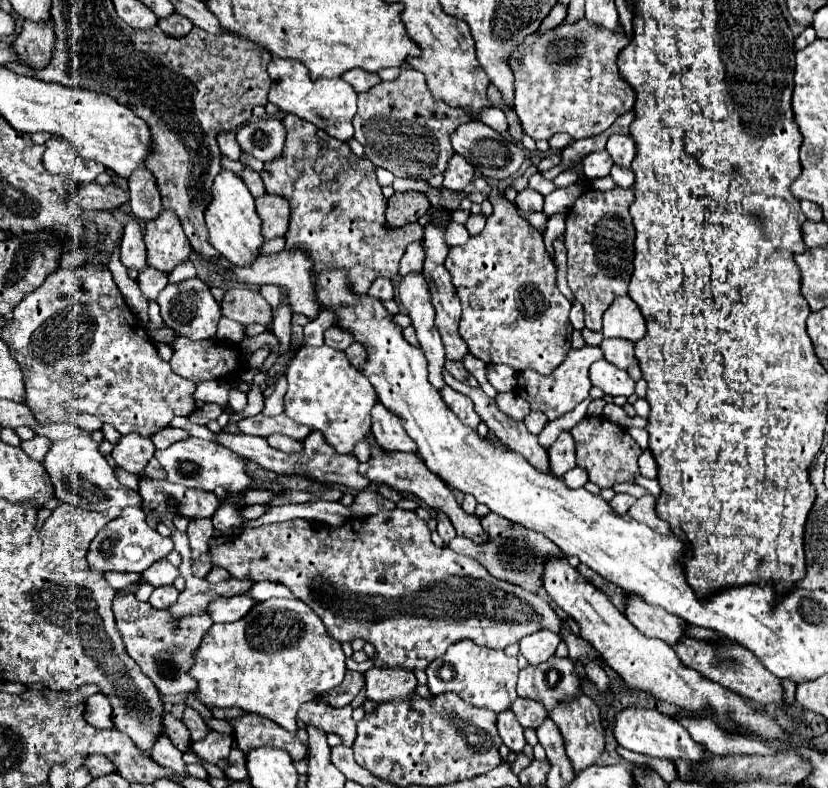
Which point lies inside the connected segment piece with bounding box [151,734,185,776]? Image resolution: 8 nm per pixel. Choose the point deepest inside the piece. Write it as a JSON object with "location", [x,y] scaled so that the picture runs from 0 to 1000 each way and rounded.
{"location":[198,954]}

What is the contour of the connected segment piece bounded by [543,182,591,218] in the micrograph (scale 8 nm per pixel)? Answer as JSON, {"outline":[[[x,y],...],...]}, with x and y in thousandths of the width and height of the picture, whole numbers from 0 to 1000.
{"outline":[[[711,231],[707,234],[692,234],[692,236],[685,236],[685,239],[673,239],[668,241],[663,249],[658,249],[658,259],[656,259],[656,272],[663,277],[673,269],[685,269],[692,259],[694,259],[694,251],[707,244],[709,239],[714,239]]]}

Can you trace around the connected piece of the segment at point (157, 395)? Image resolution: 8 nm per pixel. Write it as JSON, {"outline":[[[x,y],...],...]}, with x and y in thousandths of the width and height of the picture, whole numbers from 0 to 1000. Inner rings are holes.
{"outline":[[[103,335],[93,343],[66,343],[54,358],[40,368],[21,391],[16,404],[4,414],[1,431],[11,439],[16,454],[25,464],[30,508],[47,538],[76,536],[81,528],[112,525],[122,536],[134,538],[146,553],[165,548],[182,556],[194,543],[207,541],[211,528],[228,528],[236,520],[236,487],[211,475],[204,459],[194,457],[187,437],[173,421],[168,404],[151,386],[132,343]]]}

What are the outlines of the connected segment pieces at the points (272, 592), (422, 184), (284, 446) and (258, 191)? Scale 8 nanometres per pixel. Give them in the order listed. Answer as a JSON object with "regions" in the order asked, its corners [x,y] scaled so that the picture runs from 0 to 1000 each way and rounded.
{"regions":[[[[310,739],[306,741],[306,746],[301,749],[303,756],[308,756],[310,761],[325,761],[325,759],[351,759],[354,754],[342,746],[335,739]]],[[[477,226],[475,231],[475,239],[478,244],[489,244],[489,242],[505,242],[505,244],[516,244],[518,241],[524,241],[518,234],[512,228],[500,228]]],[[[330,551],[330,553],[322,553],[322,561],[325,566],[339,571],[339,574],[361,574],[364,571],[364,561],[361,558],[354,558],[349,553],[339,553],[339,551]]],[[[293,213],[293,216],[289,218],[289,223],[291,223],[291,228],[298,234],[298,239],[301,239],[301,244],[303,244],[303,249],[306,249],[306,251],[310,251],[310,249],[320,246],[318,228],[315,228],[313,218],[308,218],[308,216],[303,216],[303,213]]]]}

